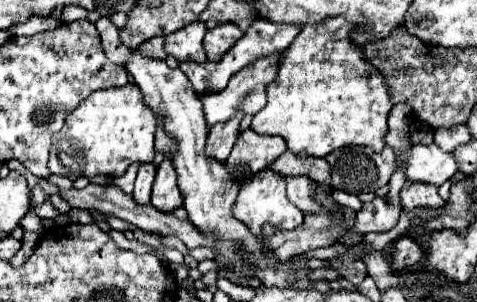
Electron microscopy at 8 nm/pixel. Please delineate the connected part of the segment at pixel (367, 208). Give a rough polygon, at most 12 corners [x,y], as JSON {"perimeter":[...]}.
{"perimeter":[[404,181],[360,209],[360,231],[390,231],[402,213]]}

